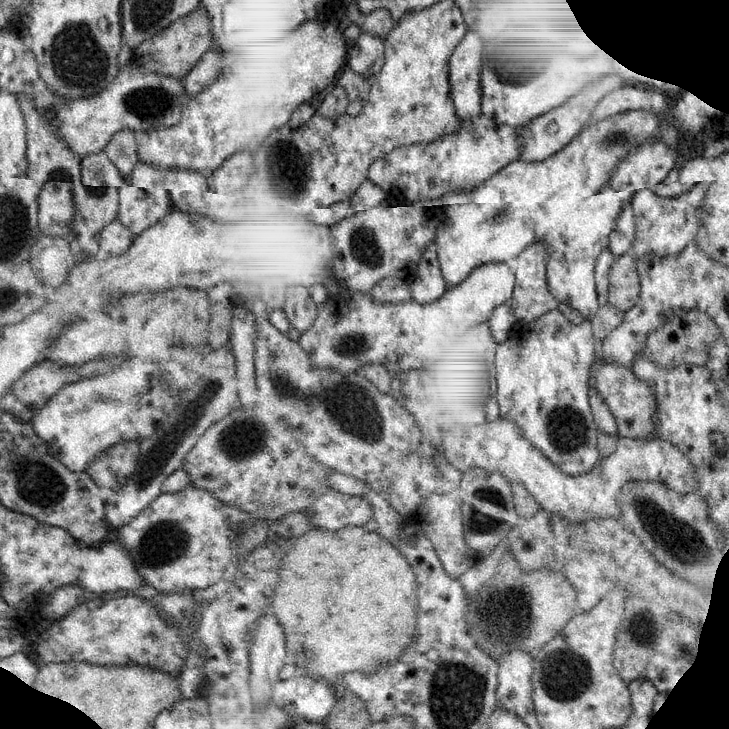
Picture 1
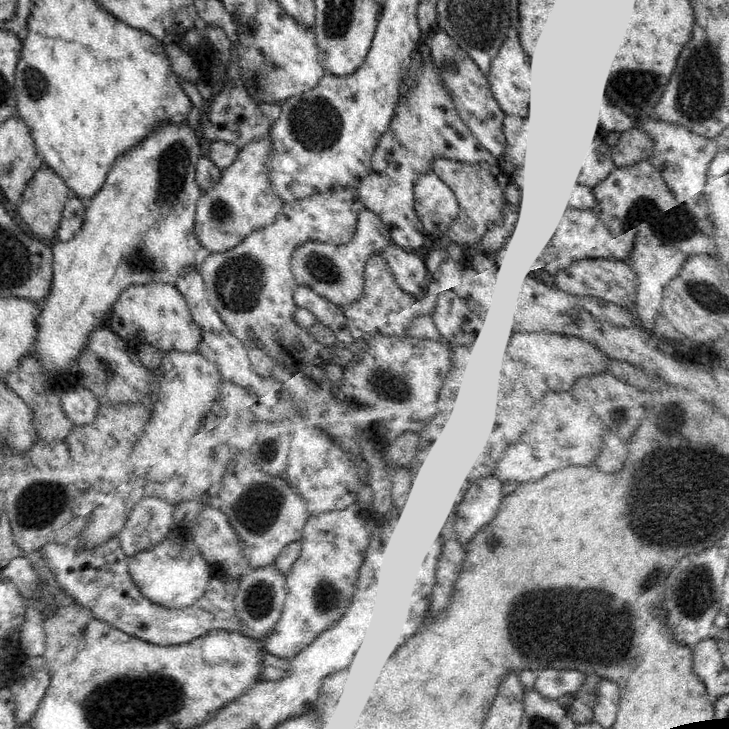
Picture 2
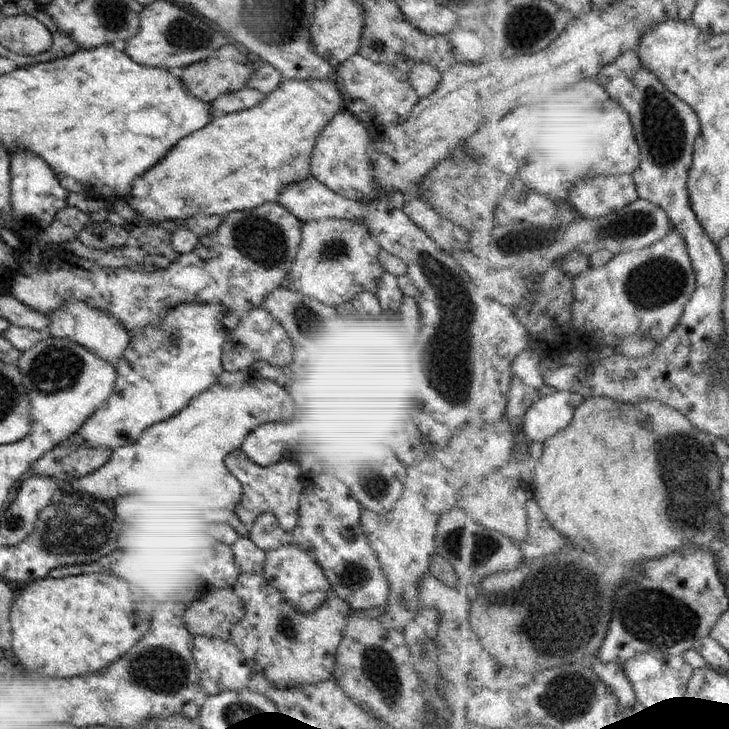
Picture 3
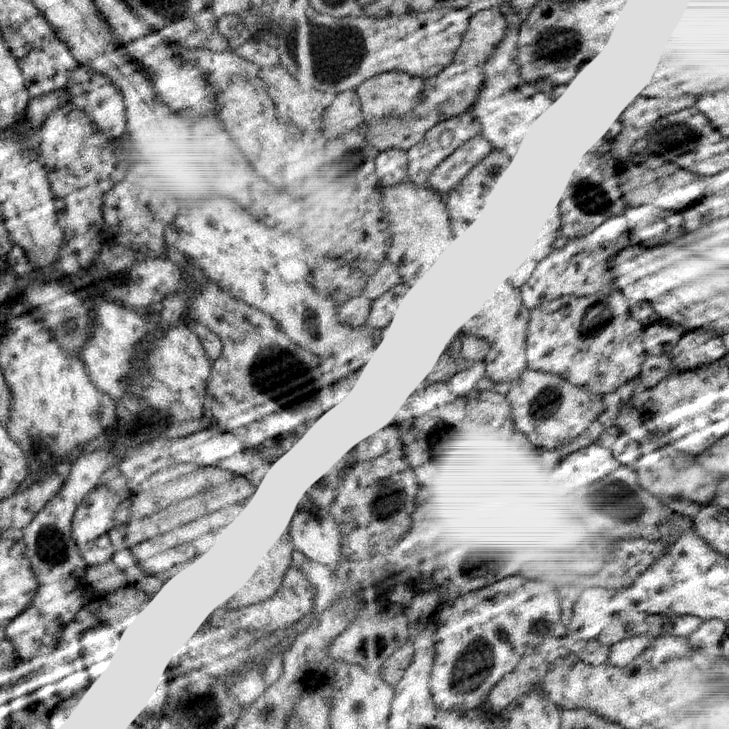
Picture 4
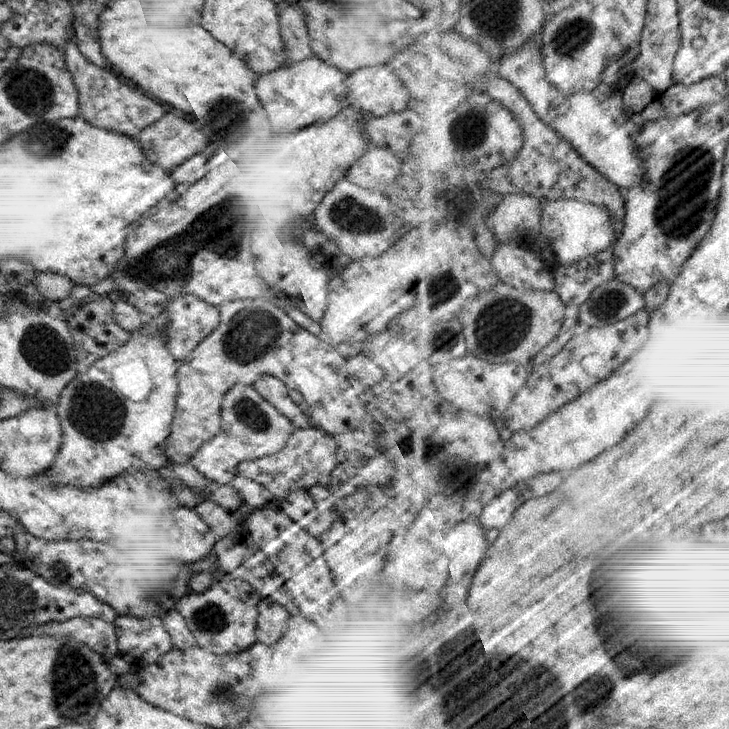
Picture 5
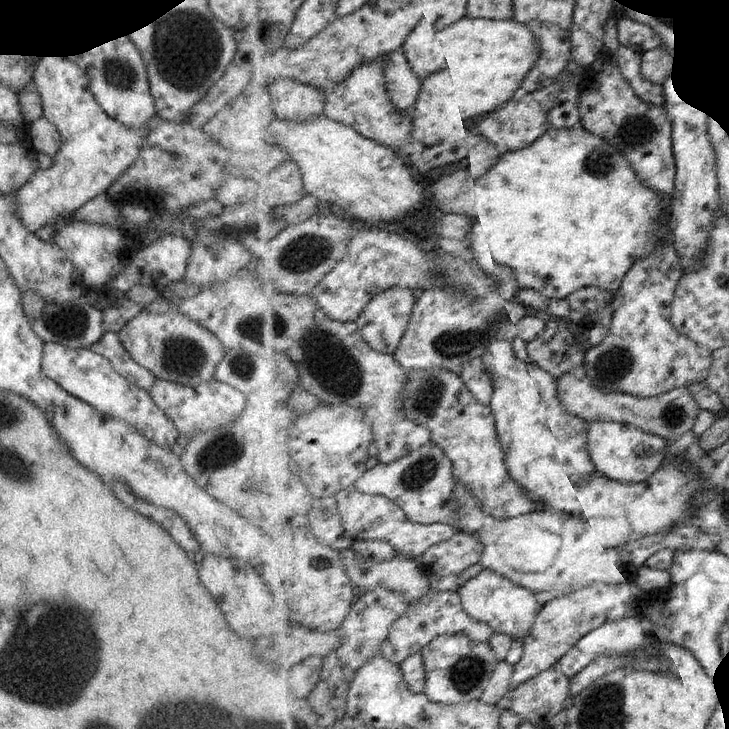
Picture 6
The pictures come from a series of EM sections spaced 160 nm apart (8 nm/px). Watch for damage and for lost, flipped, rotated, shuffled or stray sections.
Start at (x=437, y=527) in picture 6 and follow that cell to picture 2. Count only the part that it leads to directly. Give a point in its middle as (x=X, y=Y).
(x=385, y=306)

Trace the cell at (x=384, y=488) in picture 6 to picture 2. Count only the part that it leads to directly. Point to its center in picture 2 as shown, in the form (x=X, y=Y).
(x=335, y=269)

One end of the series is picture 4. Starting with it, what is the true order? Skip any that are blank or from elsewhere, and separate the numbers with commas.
4, 1, 3, 2, 5, 6

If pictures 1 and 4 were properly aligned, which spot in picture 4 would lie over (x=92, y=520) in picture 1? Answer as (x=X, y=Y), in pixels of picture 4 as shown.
(x=133, y=280)

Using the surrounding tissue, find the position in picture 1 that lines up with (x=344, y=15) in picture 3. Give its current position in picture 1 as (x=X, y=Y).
(x=51, y=140)

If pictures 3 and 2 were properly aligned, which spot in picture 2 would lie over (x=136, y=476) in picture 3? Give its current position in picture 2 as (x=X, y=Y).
(x=437, y=70)

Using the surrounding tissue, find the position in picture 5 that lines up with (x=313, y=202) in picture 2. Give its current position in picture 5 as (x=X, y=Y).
(x=174, y=405)

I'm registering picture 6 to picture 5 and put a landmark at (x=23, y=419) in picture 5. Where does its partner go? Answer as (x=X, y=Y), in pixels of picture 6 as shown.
(x=640, y=436)

